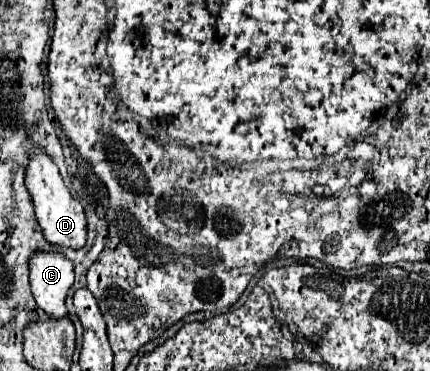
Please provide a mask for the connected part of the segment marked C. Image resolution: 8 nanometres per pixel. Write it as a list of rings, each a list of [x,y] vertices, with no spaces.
[[[36,252],[30,260],[30,286],[38,308],[54,320],[68,318],[66,296],[74,284],[74,270],[64,254]]]

